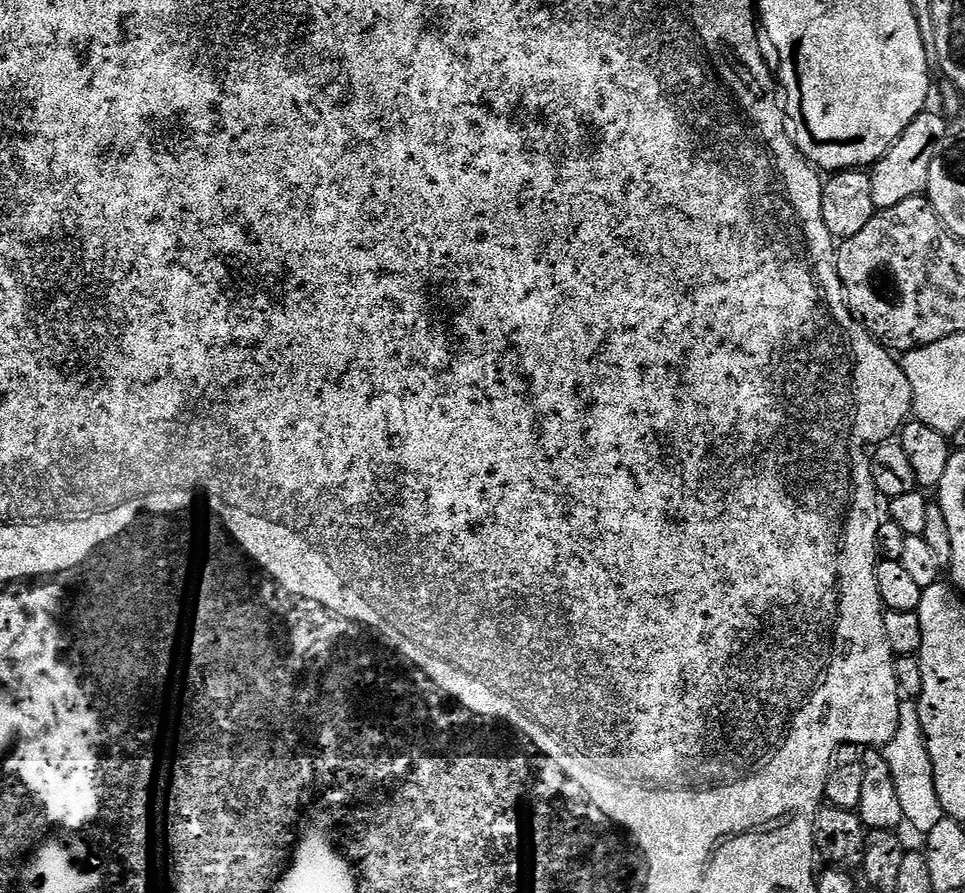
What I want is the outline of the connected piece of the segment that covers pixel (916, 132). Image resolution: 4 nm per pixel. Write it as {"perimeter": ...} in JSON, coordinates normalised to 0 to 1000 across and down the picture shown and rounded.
{"perimeter":[[[959,123],[935,146],[935,150],[922,163],[922,168],[903,185],[902,196],[904,203],[904,216],[906,217],[906,231],[909,235],[915,235],[922,231],[931,231],[931,226],[939,226],[939,222],[947,222],[954,218],[961,212],[962,200],[964,199],[964,185],[968,177],[983,160],[982,139],[973,124]]]}

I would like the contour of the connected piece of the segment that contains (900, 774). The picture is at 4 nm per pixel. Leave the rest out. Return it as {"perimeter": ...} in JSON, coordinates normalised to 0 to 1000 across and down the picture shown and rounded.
{"perimeter":[[[950,785],[934,787],[931,817],[926,826],[922,826],[922,831],[915,834],[915,842],[914,854],[920,860],[926,885],[931,887],[931,899],[935,903],[937,923],[953,934],[968,929],[968,925],[972,925],[972,920],[979,917],[979,912],[972,898],[972,889],[968,880],[966,854],[960,840]]]}

